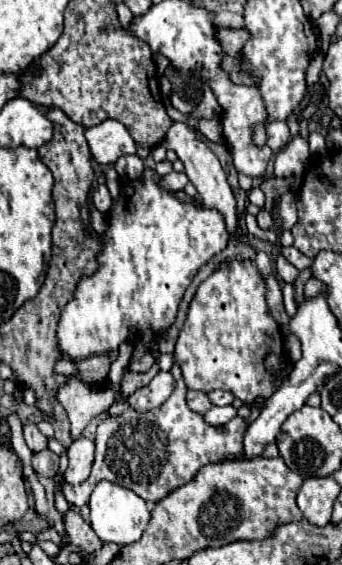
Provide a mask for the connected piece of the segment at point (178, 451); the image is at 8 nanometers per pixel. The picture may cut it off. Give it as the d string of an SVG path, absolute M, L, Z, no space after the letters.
M177 363L173 365L171 373L177 379L177 385L171 397L161 407L145 413L133 411L129 407L123 415L107 417L97 427L93 471L89 479L79 487L67 485L67 491L63 493L69 503L77 507L87 505L93 487L103 479L129 487L145 501L157 503L169 491L173 491L173 487L179 487L181 483L193 479L201 465L217 463L223 459L243 459L243 435L247 431L247 421L235 417L221 427L205 423L203 415L191 411L185 401L187 387Z

